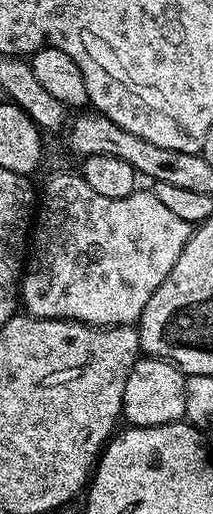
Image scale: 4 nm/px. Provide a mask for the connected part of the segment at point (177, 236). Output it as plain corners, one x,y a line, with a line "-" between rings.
83,174
56,175
44,187
44,195
39,196
38,210
34,215
34,226
30,231
30,246
26,252
26,262
22,267
22,278
20,280
19,298
25,312
39,319
70,319
73,323
87,323
89,327
119,327
121,325
139,324
142,317
142,309
154,297
154,289
166,281
166,273
174,269
174,261
182,257
182,249
186,249
186,241
191,237
193,224
182,221
177,217
151,190
137,189
130,193
130,197
102,197
102,193
94,193
90,185
86,185

